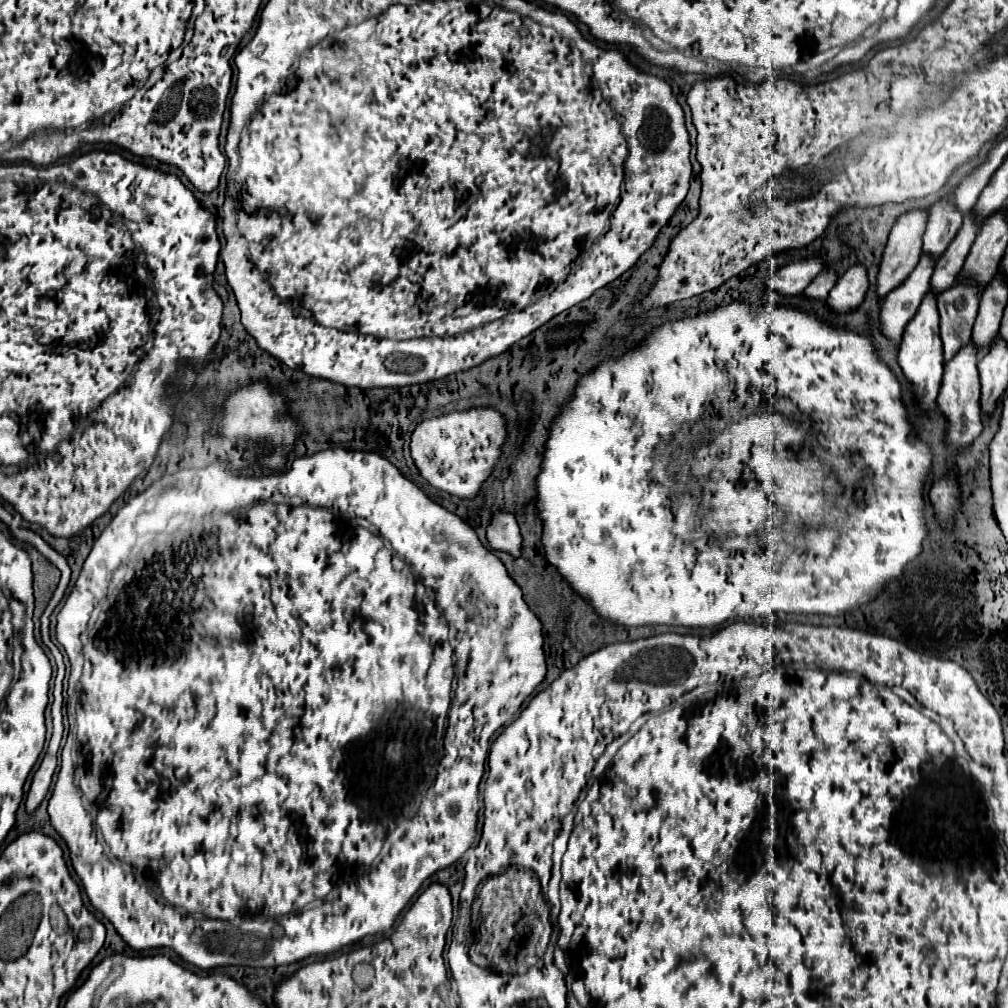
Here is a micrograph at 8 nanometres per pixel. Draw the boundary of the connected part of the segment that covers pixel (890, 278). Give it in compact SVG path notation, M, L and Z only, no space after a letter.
M922 208L910 210L906 216L900 216L900 220L894 222L878 274L878 294L882 298L902 284L902 280L906 280L906 276L918 264L922 254L922 232L926 232L926 224L928 212Z

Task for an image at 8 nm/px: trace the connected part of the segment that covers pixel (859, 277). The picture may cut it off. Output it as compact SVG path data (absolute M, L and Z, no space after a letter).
M858 262L854 266L850 266L842 274L842 278L838 278L836 286L828 294L828 304L836 312L848 312L848 310L856 308L858 304L862 304L868 288L870 288L868 268L862 262Z

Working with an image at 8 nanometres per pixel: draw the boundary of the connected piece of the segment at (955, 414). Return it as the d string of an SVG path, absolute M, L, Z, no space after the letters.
M970 340L966 348L958 350L958 354L944 364L944 378L942 378L942 388L938 394L938 408L944 412L948 418L948 444L958 450L966 448L980 432L982 432L982 422L980 422L980 376L978 376L978 346Z

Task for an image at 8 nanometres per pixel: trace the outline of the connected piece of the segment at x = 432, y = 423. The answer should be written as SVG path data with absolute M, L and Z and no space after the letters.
M472 408L466 412L452 412L440 418L426 420L416 426L410 442L412 458L420 474L436 488L472 498L480 484L488 478L500 446L504 442L504 418L492 408Z

